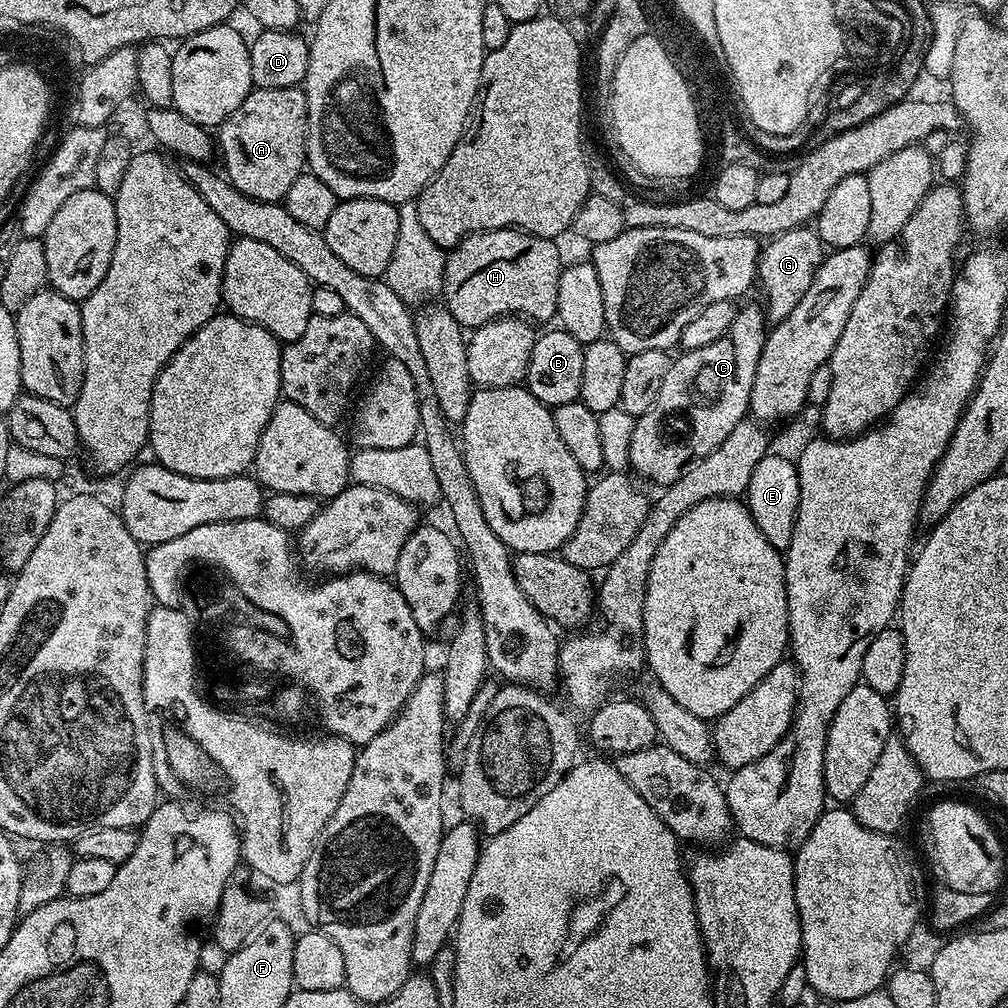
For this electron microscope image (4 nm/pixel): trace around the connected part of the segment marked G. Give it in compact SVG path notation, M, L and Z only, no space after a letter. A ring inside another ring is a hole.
M803 226L782 232L771 237L763 245L760 253L758 280L764 283L764 300L766 316L769 321L779 322L786 319L790 310L802 302L802 294L810 290L810 282L814 282L814 274L824 261L826 245L820 240L820 235L811 227Z

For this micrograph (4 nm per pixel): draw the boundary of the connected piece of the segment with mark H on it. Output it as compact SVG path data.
M514 228L471 232L447 253L444 262L443 307L465 330L513 314L529 321L556 320L558 278L562 261L555 239Z

